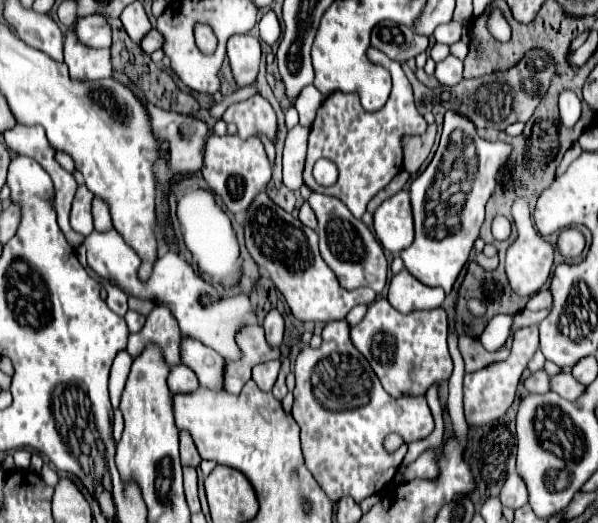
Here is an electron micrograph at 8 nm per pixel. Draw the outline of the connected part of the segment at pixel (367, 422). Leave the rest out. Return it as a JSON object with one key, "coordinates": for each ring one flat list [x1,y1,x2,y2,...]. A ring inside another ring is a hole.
{"coordinates":[[345,319,331,321,325,325,323,345,319,349,311,349,311,347,301,349,301,353,295,361,295,379,297,379,297,385,293,391,295,403,293,403,291,415,297,421,297,425,301,427,305,465,333,503,347,495,351,495,357,503,361,503,365,497,377,493,377,481,387,481,387,479,391,481,391,477,395,475,399,463,407,453,409,443,423,439,431,433,431,411,429,411,425,395,393,399,389,393,385,393,385,389,381,387,371,365,351,345,349,325],[391,431,395,431,403,437,403,444,393,455,389,455,383,449,383,437]]}

